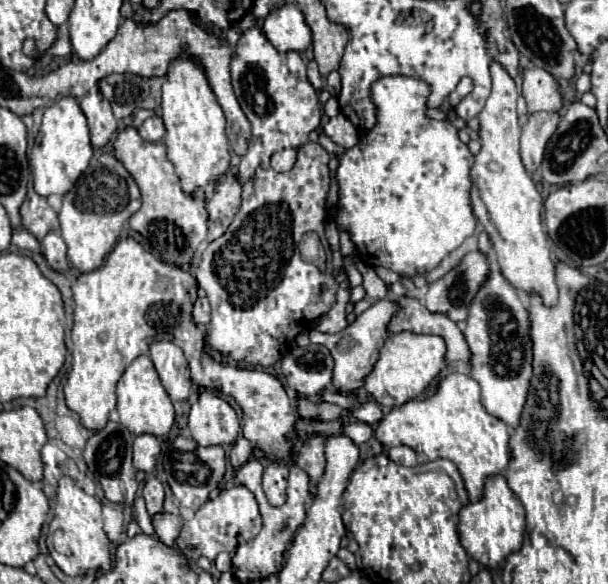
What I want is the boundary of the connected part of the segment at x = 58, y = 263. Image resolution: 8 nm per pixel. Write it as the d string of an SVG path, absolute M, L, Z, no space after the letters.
M50 231L44 239L42 239L42 247L44 247L44 257L48 261L48 265L54 271L66 271L68 269L68 259L66 259L66 243L60 237L60 233Z

